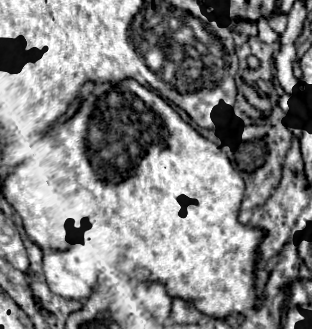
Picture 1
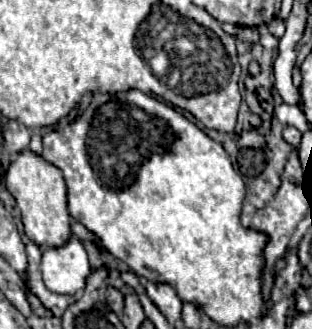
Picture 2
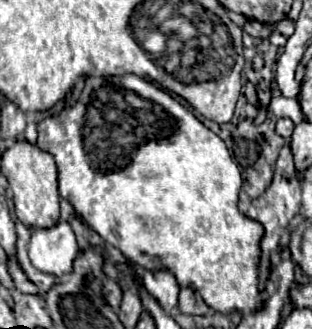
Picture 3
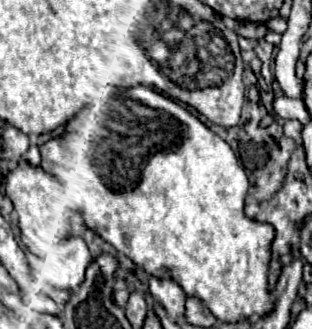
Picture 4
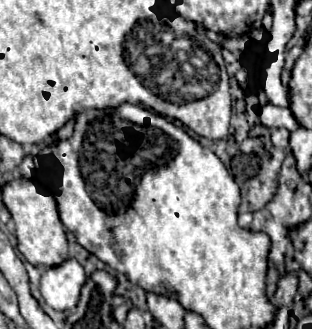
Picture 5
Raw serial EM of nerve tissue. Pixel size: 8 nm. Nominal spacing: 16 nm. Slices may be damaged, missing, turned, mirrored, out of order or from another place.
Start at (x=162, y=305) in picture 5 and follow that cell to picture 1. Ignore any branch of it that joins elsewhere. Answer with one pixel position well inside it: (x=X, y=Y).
(x=152, y=294)

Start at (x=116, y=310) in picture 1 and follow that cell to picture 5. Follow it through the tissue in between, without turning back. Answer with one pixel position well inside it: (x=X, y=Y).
(x=121, y=307)

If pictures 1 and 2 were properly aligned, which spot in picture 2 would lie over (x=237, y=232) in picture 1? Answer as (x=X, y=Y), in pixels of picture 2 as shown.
(x=239, y=236)

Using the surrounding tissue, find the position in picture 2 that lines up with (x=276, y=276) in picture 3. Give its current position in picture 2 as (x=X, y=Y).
(x=282, y=282)

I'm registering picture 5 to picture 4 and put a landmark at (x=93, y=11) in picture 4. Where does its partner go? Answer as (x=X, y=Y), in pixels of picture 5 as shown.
(x=79, y=18)

